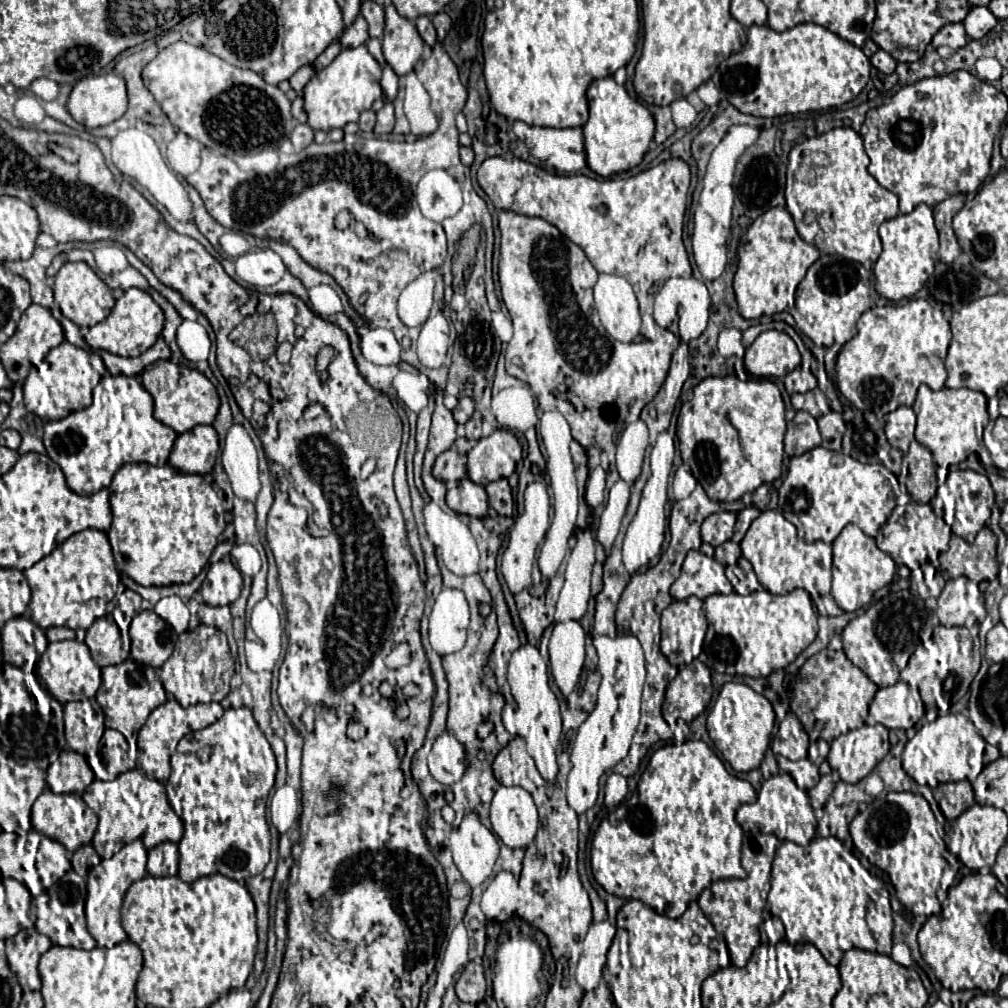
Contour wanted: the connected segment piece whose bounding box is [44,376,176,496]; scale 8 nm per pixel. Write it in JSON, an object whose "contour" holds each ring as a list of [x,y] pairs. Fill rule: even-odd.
{"contour":[[[104,376],[94,388],[92,406],[72,412],[62,420],[46,422],[44,448],[64,472],[66,484],[80,496],[92,496],[108,488],[112,476],[122,464],[146,462],[164,466],[176,440],[176,432],[158,422],[154,416],[154,400],[136,378]]]}

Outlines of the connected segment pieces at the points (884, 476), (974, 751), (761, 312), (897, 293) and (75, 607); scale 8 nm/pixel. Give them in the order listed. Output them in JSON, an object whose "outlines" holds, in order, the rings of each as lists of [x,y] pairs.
{"outlines":[[[[822,446],[792,458],[790,470],[778,490],[778,508],[798,532],[802,528],[806,542],[832,542],[846,524],[856,524],[864,534],[876,536],[896,506],[896,496],[888,482],[888,470],[882,464],[862,464],[842,452]]],[[[948,712],[939,715],[934,722],[924,724],[916,732],[916,736],[908,740],[902,752],[902,766],[918,784],[933,789],[939,783],[958,780],[973,782],[983,770],[984,764],[994,762],[998,756],[1000,756],[998,748],[990,744],[986,746],[986,741],[982,740],[982,736],[978,734],[978,730],[965,713]]],[[[770,208],[758,216],[748,232],[740,238],[738,246],[738,270],[734,276],[734,292],[738,300],[738,312],[748,318],[772,316],[795,307],[795,292],[806,270],[818,260],[816,246],[804,242],[788,210]]],[[[918,204],[910,214],[898,214],[880,226],[882,254],[874,264],[876,292],[888,300],[902,300],[914,296],[928,276],[934,272],[938,254],[938,232],[932,218],[932,208],[928,204]]],[[[84,530],[72,534],[52,554],[44,556],[40,562],[28,568],[24,576],[32,590],[28,604],[32,622],[42,630],[50,626],[64,626],[68,620],[72,630],[90,628],[96,618],[106,614],[106,606],[112,602],[120,584],[120,574],[114,564],[110,542],[100,530]]]]}

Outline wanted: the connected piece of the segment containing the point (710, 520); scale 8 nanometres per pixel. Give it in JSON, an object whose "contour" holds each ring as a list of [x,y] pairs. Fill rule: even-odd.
{"contour":[[[728,511],[708,516],[702,524],[702,540],[704,540],[704,543],[717,547],[731,539],[736,518],[736,513]]]}

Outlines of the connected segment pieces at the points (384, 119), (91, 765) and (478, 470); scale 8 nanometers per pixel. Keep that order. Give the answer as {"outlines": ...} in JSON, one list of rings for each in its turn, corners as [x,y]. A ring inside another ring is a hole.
{"outlines":[[[[386,102],[382,106],[382,110],[378,112],[378,122],[374,126],[374,134],[378,134],[378,136],[388,134],[388,132],[392,132],[392,128],[394,128],[394,106],[390,102]]],[[[99,744],[84,755],[64,749],[60,758],[50,764],[46,782],[56,794],[82,794],[95,779],[109,780]]],[[[500,428],[492,436],[480,438],[468,452],[468,476],[472,482],[486,486],[494,480],[508,478],[516,470],[520,458],[520,442],[512,432]]]]}

